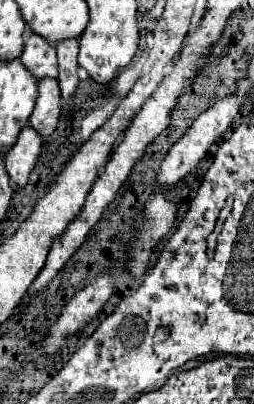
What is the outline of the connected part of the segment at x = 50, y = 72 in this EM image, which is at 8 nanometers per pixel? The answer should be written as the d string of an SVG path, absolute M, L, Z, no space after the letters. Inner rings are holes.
M30 32L30 36L24 42L24 50L20 60L26 64L26 68L40 80L44 76L58 76L56 66L56 48L46 38L38 36L36 32Z

